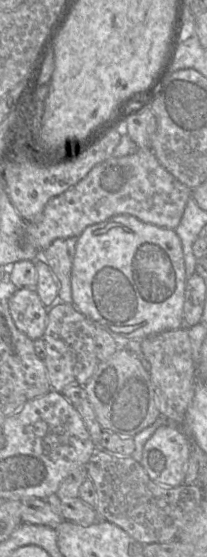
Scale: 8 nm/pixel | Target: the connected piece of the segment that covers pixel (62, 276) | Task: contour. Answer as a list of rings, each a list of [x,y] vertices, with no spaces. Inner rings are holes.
[[[77,238],[56,239],[44,251],[42,258],[49,266],[58,285],[58,298],[72,304],[71,271]]]

